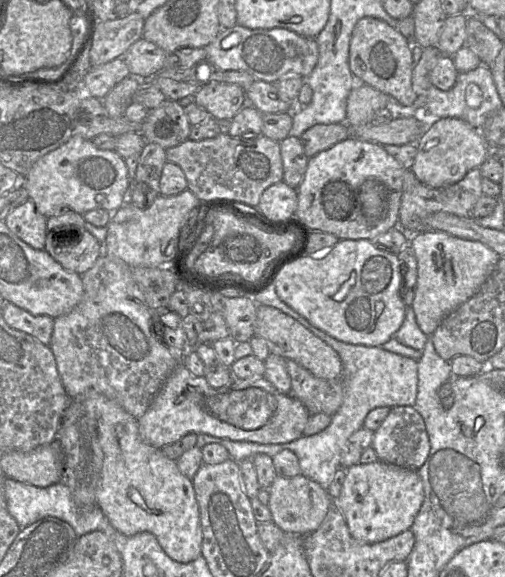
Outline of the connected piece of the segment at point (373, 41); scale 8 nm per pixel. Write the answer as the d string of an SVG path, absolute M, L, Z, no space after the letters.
M363 17L358 20L350 40L349 67L357 81L392 96L401 105L411 106L417 97L412 84L411 43L398 29L381 19Z

